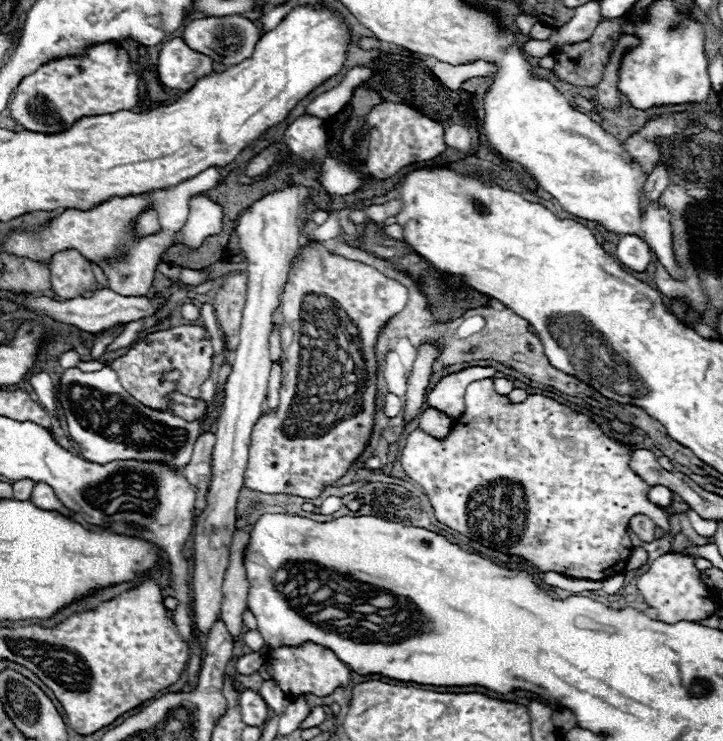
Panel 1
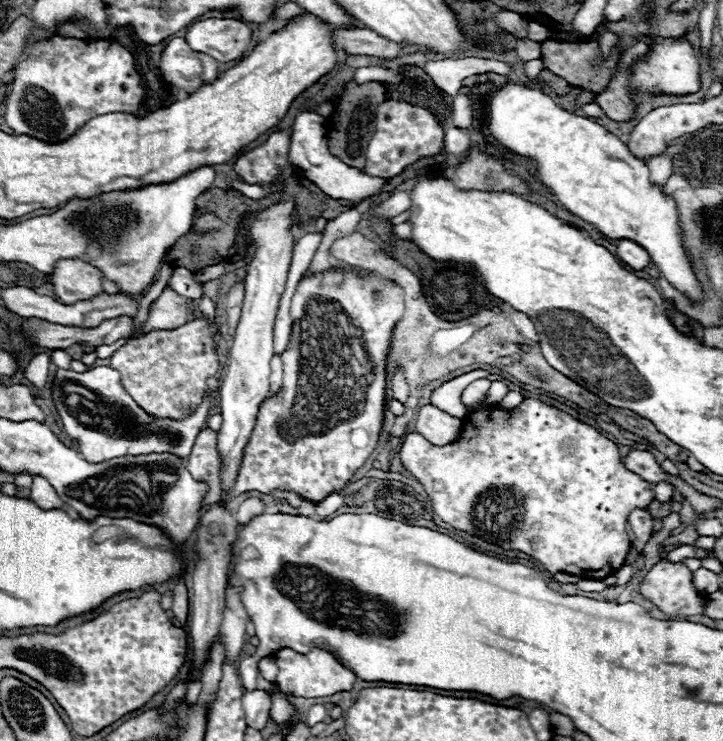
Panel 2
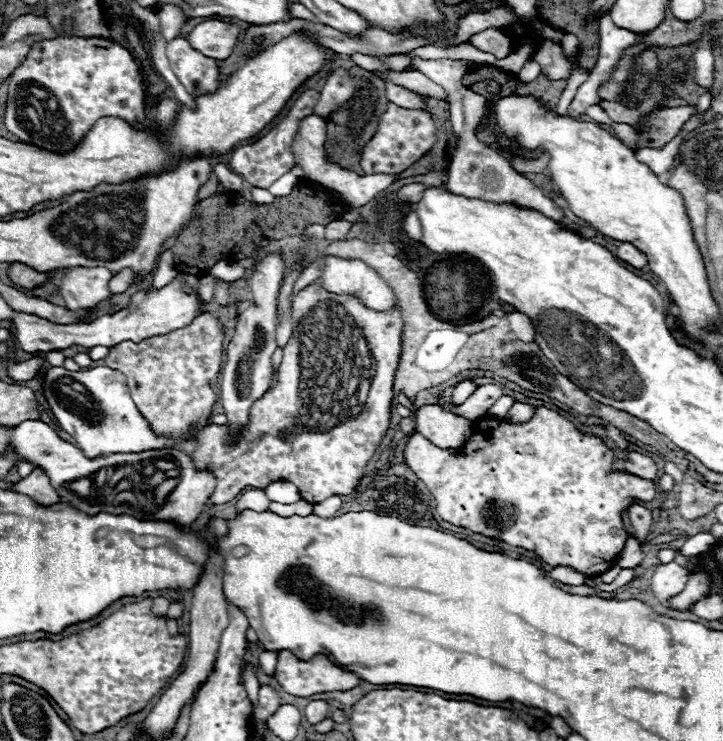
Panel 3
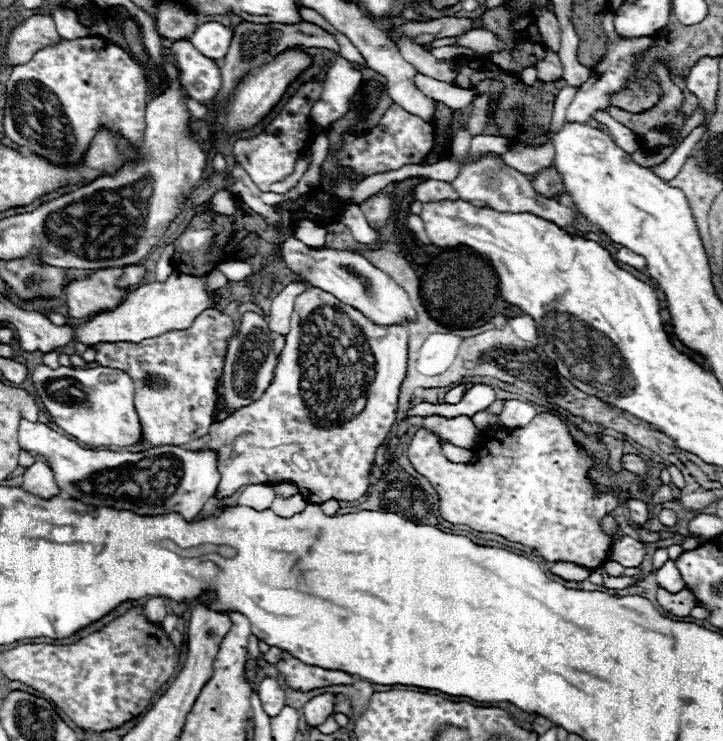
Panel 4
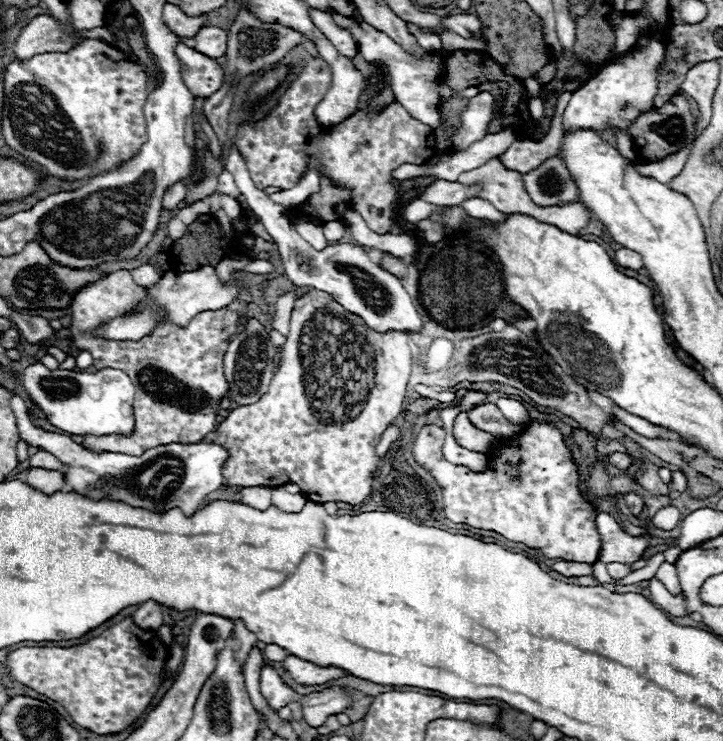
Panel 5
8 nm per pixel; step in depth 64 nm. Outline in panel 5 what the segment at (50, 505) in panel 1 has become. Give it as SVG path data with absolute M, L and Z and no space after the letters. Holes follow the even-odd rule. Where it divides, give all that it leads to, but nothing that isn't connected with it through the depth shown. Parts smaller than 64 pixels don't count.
M28 468L26 484L44 494L54 494L64 488L62 474L58 470L46 470L46 468Z

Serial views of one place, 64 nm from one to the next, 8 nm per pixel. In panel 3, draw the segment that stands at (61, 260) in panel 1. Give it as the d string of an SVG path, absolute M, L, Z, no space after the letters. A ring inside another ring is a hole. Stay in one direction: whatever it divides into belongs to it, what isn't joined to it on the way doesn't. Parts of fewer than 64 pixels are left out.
M74 266L60 272L60 296L70 310L78 308L94 308L100 302L108 300L112 294L108 292L108 280L112 274L106 268L84 268Z

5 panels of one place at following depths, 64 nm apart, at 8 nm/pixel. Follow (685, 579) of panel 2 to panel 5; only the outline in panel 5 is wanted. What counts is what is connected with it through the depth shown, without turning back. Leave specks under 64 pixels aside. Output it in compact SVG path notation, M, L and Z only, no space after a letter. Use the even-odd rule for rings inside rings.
M664 562L664 564L658 568L656 578L658 578L658 580L660 580L660 582L666 586L666 588L668 588L668 592L670 592L670 594L674 594L674 596L676 596L676 594L680 594L680 592L682 592L674 564Z

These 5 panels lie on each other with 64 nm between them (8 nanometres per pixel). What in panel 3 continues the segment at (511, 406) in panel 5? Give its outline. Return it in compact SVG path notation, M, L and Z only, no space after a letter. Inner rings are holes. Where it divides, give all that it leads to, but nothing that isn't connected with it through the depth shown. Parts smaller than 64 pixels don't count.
M516 402L506 414L506 420L530 420L532 414L534 414L534 408L530 404Z

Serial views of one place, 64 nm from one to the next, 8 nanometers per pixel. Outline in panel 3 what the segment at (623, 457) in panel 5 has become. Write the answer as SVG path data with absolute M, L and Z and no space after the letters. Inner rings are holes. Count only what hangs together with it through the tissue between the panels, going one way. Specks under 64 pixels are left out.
M630 452L624 458L624 470L630 472L630 474L636 474L640 478L646 478L646 480L658 478L656 462L648 454L642 454L642 452Z

